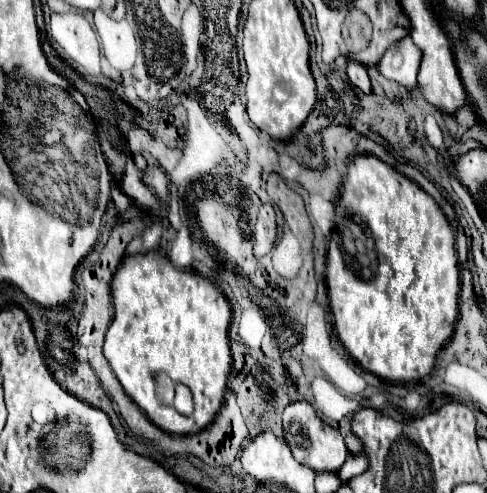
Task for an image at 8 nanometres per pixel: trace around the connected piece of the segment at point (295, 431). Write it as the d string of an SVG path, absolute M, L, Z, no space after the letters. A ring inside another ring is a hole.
M305 400L301 402L291 402L285 410L283 410L283 428L285 428L285 440L291 448L291 454L297 462L301 462L303 466L311 468L313 472L337 472L347 456L349 450L343 442L343 436L339 434L339 430L327 426L313 410L313 406Z

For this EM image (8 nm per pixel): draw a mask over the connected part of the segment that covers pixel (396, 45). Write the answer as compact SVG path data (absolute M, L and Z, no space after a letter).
M407 36L407 38L401 38L401 40L393 42L387 48L387 52L381 58L377 70L385 78L395 80L401 86L405 86L407 90L411 90L411 88L415 88L421 58L423 58L421 48L411 40L411 36Z

